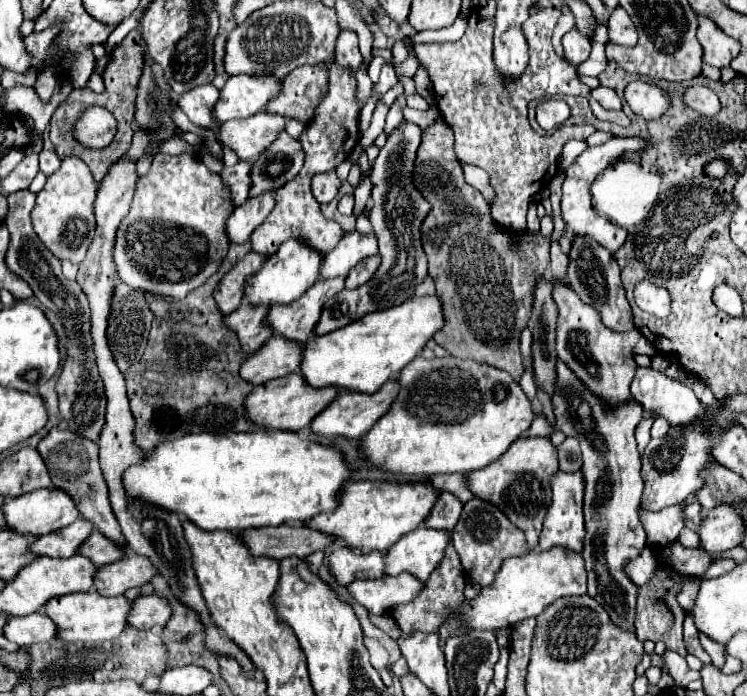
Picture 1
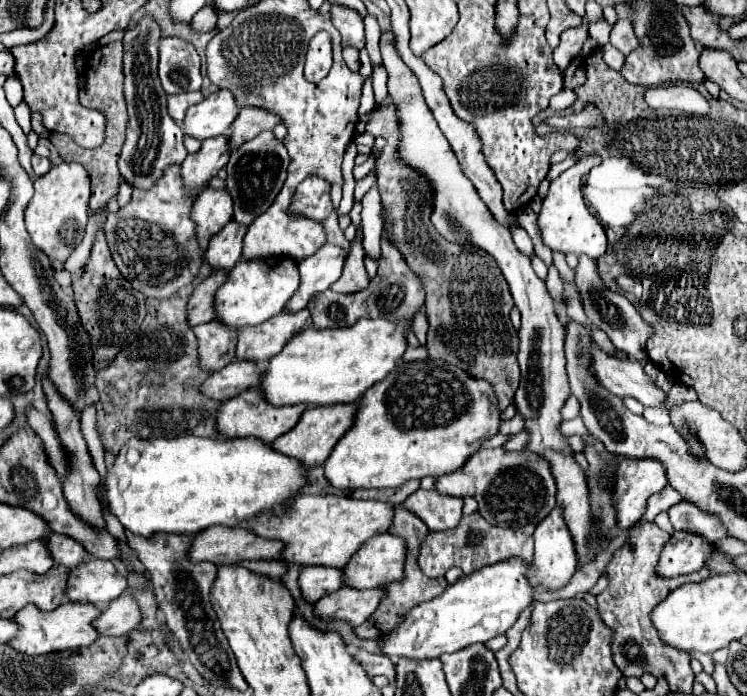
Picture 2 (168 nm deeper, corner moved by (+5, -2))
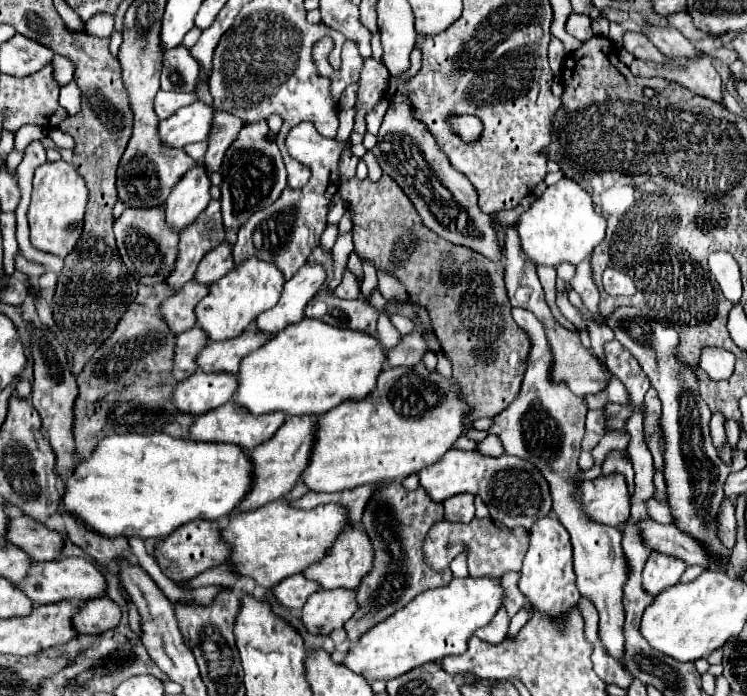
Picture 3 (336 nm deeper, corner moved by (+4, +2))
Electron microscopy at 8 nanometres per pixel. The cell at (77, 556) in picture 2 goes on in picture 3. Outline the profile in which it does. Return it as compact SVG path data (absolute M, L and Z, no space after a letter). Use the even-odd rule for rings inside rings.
M20 515L8 521L4 541L26 551L30 561L52 561L62 553L64 535L26 515Z

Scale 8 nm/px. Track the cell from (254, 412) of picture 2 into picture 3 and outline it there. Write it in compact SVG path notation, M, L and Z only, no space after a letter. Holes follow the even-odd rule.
M228 401L226 405L220 405L218 409L200 415L190 427L190 439L208 443L234 443L242 451L252 451L260 443L268 441L282 423L282 415L260 415L258 419L254 419L254 415L248 415L248 411L238 411L238 407L234 407L234 403Z

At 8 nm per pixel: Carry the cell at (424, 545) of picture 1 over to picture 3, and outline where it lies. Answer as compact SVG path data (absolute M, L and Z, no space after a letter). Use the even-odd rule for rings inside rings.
M348 527L336 537L332 547L326 551L326 555L320 561L306 567L302 571L302 575L310 581L316 581L322 589L340 589L340 587L354 589L362 581L362 575L366 575L366 571L370 571L372 557L374 557L374 551L370 547L370 539L368 539L366 531L362 531L362 527Z

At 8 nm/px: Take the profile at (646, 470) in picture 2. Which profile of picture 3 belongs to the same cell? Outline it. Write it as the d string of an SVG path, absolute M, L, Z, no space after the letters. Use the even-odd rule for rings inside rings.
M600 475L574 489L582 511L590 521L618 527L630 517L630 495L622 475Z

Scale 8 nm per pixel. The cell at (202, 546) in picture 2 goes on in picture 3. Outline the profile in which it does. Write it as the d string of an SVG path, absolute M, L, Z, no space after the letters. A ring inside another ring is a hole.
M194 519L194 521L178 527L176 531L172 531L166 539L158 541L154 545L152 557L158 561L162 573L168 579L172 579L174 583L182 583L182 581L188 581L192 577L204 573L210 567L226 563L228 551L230 551L230 547L226 547L222 543L220 529L216 527L216 523L202 523L202 519Z

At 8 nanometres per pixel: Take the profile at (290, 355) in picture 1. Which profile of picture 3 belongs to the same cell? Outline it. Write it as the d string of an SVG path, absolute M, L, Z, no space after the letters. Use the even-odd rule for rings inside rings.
M196 371L176 385L172 401L178 411L202 415L230 401L230 391L234 391L234 375L210 375Z

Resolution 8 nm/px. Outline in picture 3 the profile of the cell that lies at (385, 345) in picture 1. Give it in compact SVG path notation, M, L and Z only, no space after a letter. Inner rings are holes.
M304 317L300 323L286 325L278 335L266 341L258 351L252 351L240 361L238 389L232 395L232 403L248 409L252 415L266 415L280 411L284 415L324 415L344 401L358 401L366 397L376 383L378 373L386 361L382 343L374 335L360 335L358 331L346 331L330 327L320 319Z

